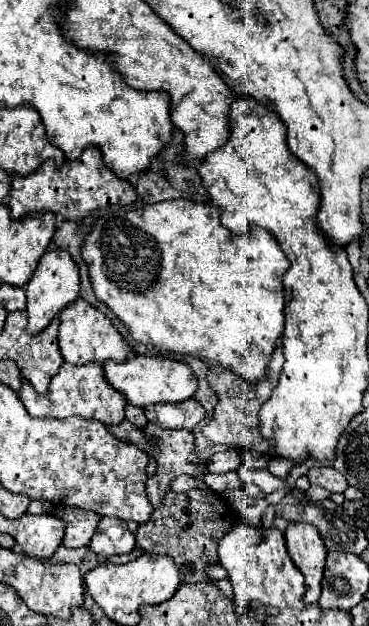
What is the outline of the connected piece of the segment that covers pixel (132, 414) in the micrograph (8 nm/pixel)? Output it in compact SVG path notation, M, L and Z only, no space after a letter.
M127 403L127 407L125 407L125 417L127 417L133 425L137 425L137 427L143 427L145 421L147 421L143 409L141 409L141 407L133 407L131 403Z

